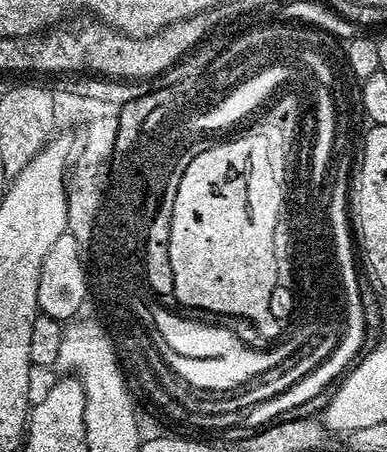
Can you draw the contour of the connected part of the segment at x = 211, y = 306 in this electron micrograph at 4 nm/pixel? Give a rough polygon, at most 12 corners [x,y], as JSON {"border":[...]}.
{"border":[[264,124],[195,155],[172,296],[266,339],[291,157]]}

